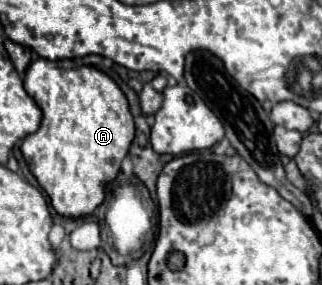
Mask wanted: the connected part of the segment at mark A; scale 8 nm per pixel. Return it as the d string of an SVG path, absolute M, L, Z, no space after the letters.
M35 60L25 74L25 90L37 102L43 112L41 126L35 134L29 134L21 142L23 158L37 178L39 186L47 192L51 206L63 218L87 218L95 212L97 206L105 200L105 188L119 174L121 162L129 152L129 146L135 136L133 116L129 104L119 86L101 70L93 66L81 66L63 70L51 60Z

